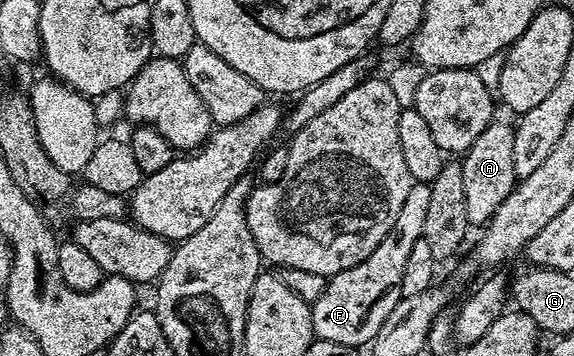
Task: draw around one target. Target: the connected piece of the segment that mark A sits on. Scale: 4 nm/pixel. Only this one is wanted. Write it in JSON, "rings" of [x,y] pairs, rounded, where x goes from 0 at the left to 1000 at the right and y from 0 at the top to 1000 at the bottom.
{"rings":[[[861,343],[852,360],[840,365],[833,399],[826,399],[826,410],[819,410],[815,424],[807,430],[805,458],[808,463],[805,511],[812,511],[812,612],[817,632],[848,632],[868,590],[868,579],[882,567],[882,556],[902,514],[895,478],[894,351]]]}

